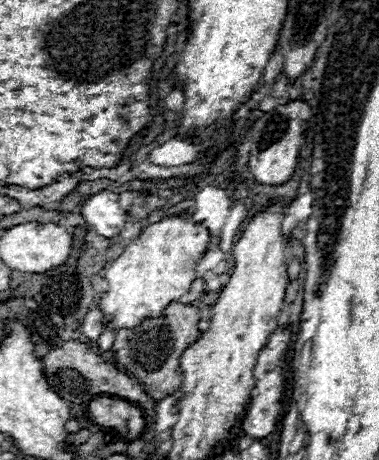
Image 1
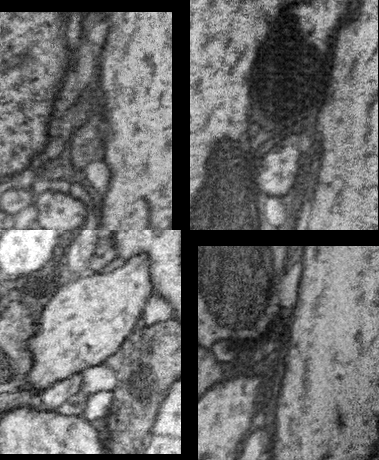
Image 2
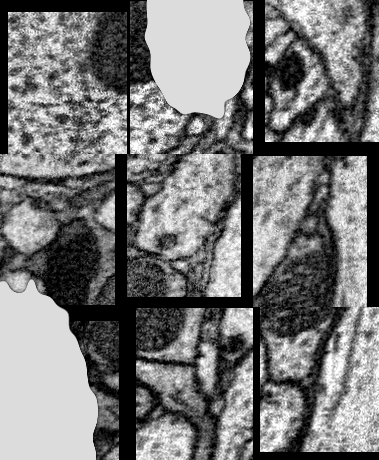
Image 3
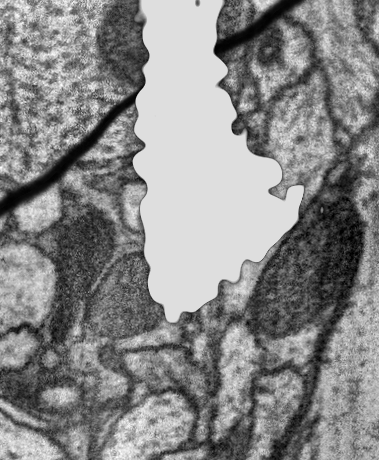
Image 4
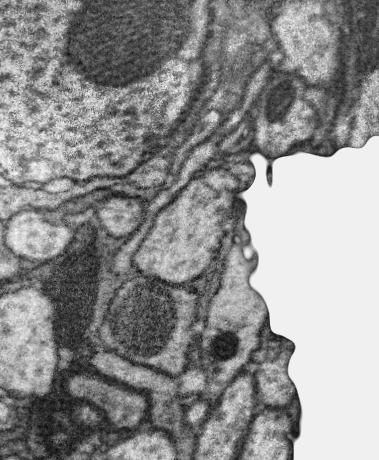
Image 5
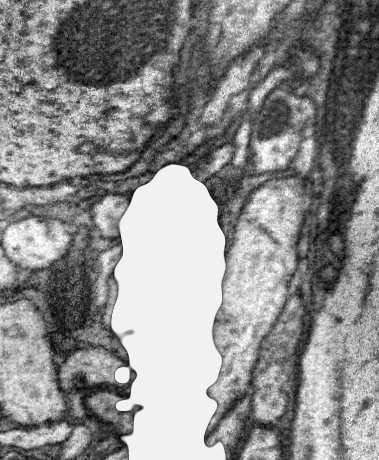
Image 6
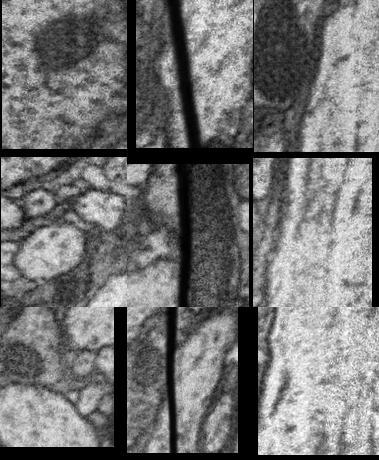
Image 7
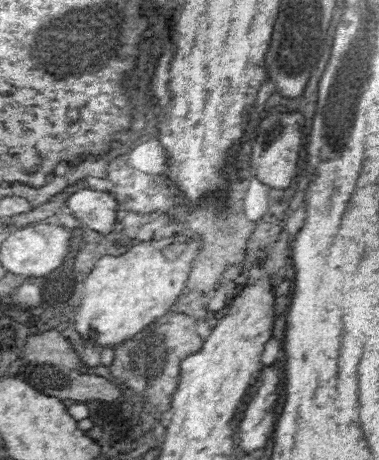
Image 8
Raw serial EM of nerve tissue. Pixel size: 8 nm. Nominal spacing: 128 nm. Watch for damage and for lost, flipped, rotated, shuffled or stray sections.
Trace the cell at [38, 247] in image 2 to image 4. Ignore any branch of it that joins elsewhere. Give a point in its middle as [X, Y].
[39, 202]

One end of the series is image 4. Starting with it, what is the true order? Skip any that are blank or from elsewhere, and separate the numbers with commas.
4, 3, 5, 6, 1, 8, 7, 2

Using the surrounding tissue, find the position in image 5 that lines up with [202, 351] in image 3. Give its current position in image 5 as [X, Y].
[192, 351]

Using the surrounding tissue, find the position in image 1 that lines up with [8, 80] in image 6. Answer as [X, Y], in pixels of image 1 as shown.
[8, 80]

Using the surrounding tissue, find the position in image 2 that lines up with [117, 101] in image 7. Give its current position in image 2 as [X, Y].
[82, 119]

